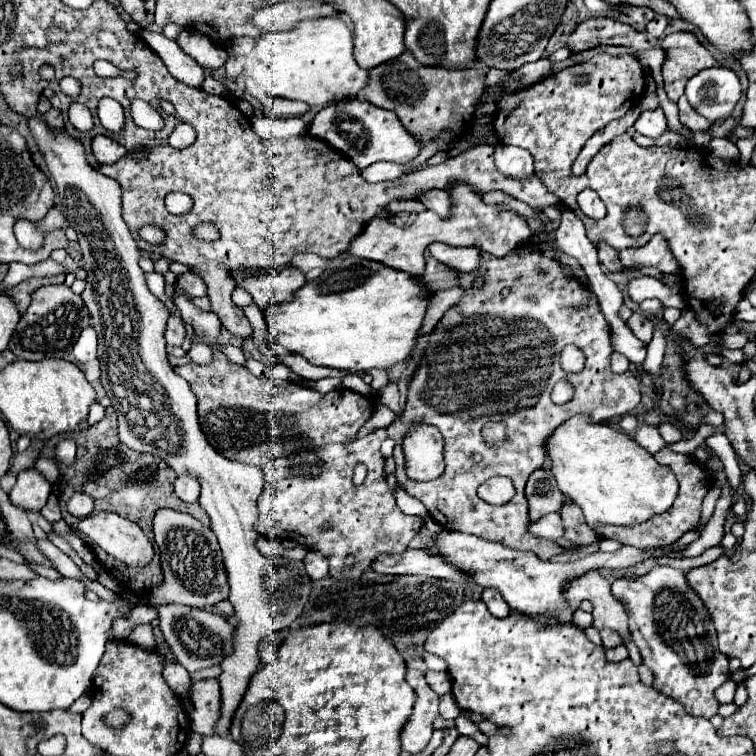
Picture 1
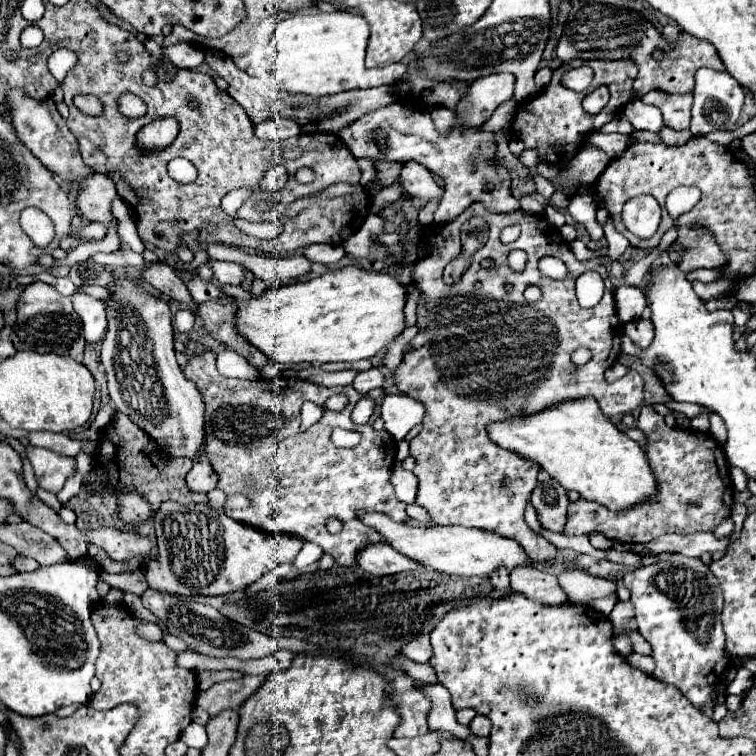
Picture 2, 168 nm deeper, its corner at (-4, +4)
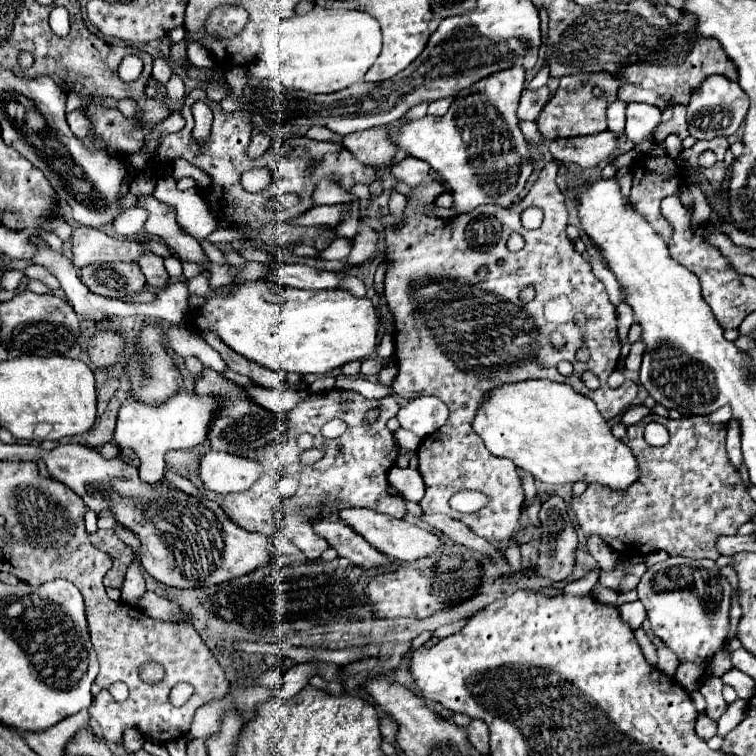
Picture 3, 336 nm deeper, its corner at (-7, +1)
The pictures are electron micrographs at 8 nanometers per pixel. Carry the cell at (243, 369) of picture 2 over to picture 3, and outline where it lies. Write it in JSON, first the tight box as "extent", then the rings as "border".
{"extent":[168,327,228,373],"border":[[[170,327],[168,333],[168,343],[170,347],[180,355],[180,357],[188,357],[188,355],[194,355],[202,361],[204,367],[208,369],[214,369],[214,371],[220,371],[224,373],[228,367],[224,365],[220,353],[216,353],[204,339],[200,339],[200,335],[196,331],[180,331],[178,327]]]}

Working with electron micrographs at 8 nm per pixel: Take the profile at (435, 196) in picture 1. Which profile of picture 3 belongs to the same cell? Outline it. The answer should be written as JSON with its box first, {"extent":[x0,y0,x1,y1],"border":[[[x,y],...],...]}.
{"extent":[392,157,430,187],"border":[[[406,157],[402,159],[398,165],[392,167],[392,173],[398,181],[404,181],[410,187],[416,187],[420,183],[424,183],[424,179],[430,175],[430,165],[414,159],[414,157]]]}

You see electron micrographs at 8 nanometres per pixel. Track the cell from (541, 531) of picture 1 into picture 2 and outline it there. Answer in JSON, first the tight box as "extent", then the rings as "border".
{"extent":[565,406,733,544],"border":[[[651,406],[641,408],[639,424],[635,426],[645,434],[647,442],[641,448],[653,470],[659,496],[619,512],[609,512],[597,502],[579,498],[569,504],[565,534],[601,532],[609,540],[621,544],[647,544],[665,532],[687,536],[699,530],[715,530],[715,526],[731,516],[733,484],[729,478],[729,464],[721,444],[709,432],[701,434],[691,428],[669,428],[663,416]]]}

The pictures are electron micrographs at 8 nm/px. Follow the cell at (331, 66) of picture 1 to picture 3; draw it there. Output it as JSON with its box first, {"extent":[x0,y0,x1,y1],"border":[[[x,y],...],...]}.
{"extent":[248,9,382,93],"border":[[[320,9],[304,15],[294,15],[280,23],[278,43],[266,61],[248,65],[250,75],[258,79],[272,79],[288,89],[306,93],[334,93],[358,81],[376,61],[382,49],[380,25],[364,11],[348,9]]]}

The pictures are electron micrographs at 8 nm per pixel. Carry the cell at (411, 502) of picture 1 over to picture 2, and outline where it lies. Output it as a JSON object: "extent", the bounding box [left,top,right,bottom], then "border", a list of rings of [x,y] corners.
{"extent":[389,460,417,504],"border":[[[397,460],[393,470],[391,470],[391,476],[389,476],[389,482],[393,484],[395,488],[395,494],[401,502],[405,504],[413,504],[415,502],[415,496],[417,496],[417,476],[409,470],[403,470],[401,462]]]}

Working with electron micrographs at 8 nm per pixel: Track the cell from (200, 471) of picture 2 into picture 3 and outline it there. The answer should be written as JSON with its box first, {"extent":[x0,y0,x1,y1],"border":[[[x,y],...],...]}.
{"extent":[200,451,262,493],"border":[[[208,451],[200,463],[200,481],[216,493],[246,491],[262,473],[262,465],[230,453]]]}

